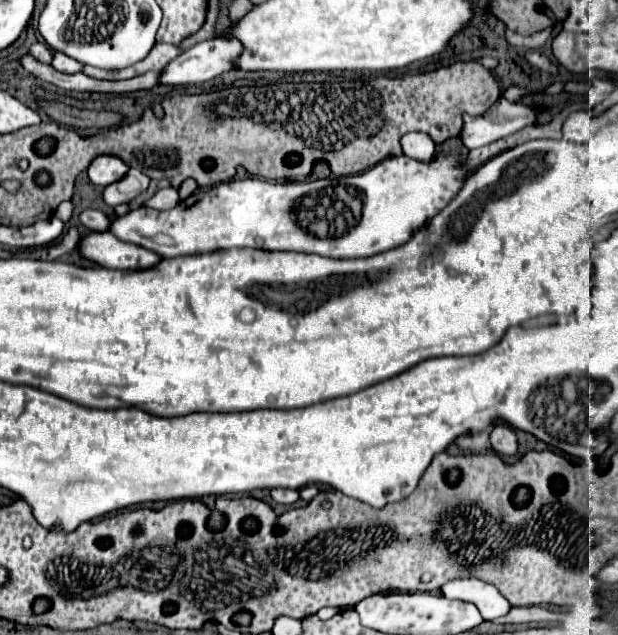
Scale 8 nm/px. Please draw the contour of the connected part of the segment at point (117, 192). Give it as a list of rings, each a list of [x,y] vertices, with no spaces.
[[[129,168],[129,172],[119,182],[113,182],[113,184],[105,186],[103,200],[109,206],[125,204],[125,202],[131,202],[147,186],[149,186],[149,178],[145,174],[141,174],[137,168]]]

